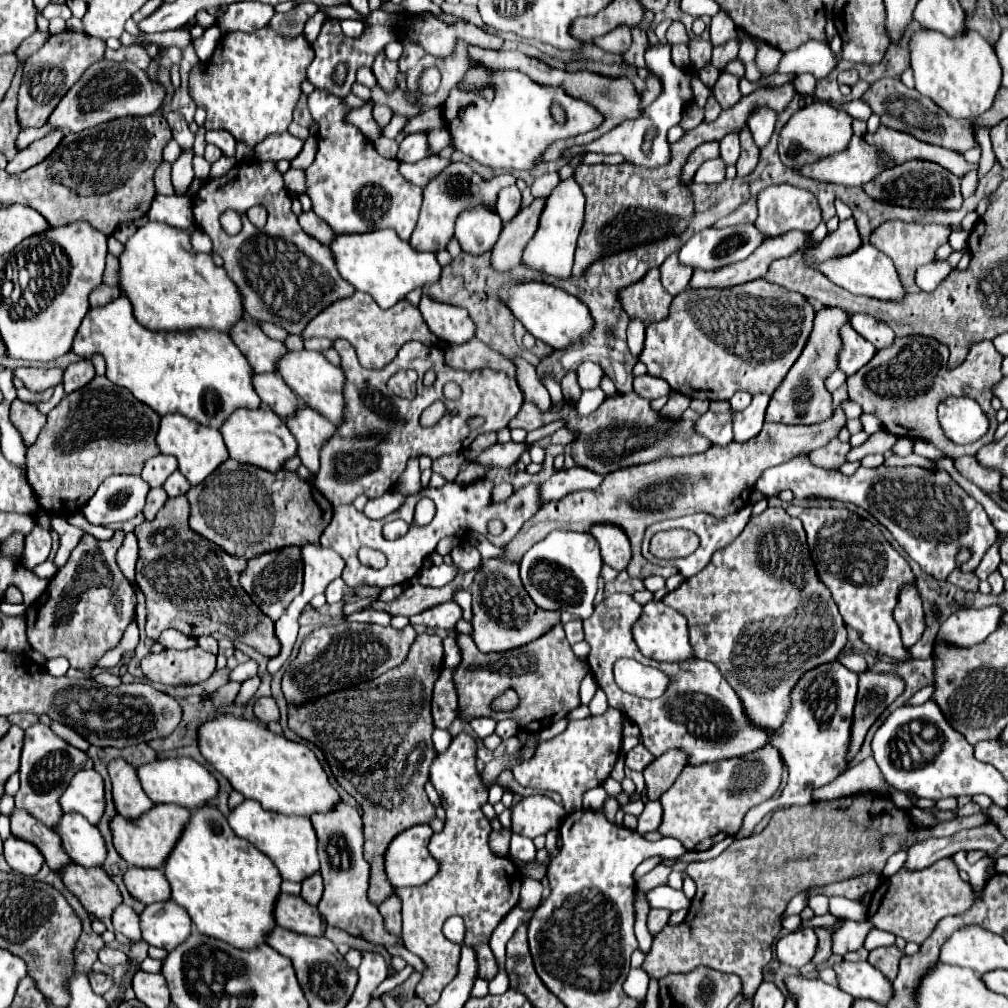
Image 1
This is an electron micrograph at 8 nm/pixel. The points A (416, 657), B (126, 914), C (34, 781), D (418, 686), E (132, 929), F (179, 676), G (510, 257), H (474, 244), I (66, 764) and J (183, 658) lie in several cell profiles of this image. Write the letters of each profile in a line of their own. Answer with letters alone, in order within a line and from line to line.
A D
B E
C I
F J
G
H

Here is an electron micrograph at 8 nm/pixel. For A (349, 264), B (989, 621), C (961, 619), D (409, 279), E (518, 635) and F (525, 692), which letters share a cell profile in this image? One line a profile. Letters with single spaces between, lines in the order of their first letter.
A D
B C
E
F

